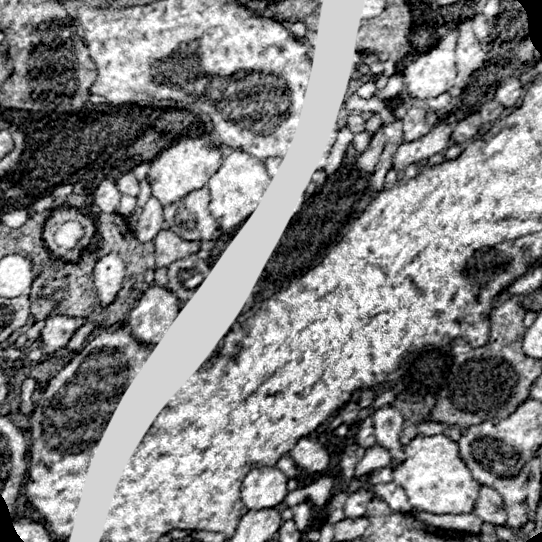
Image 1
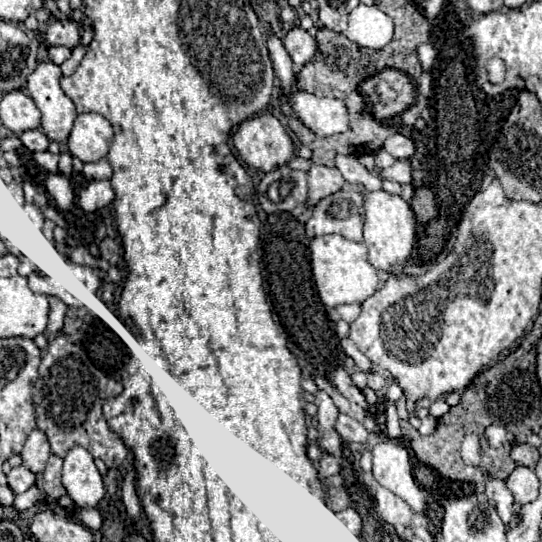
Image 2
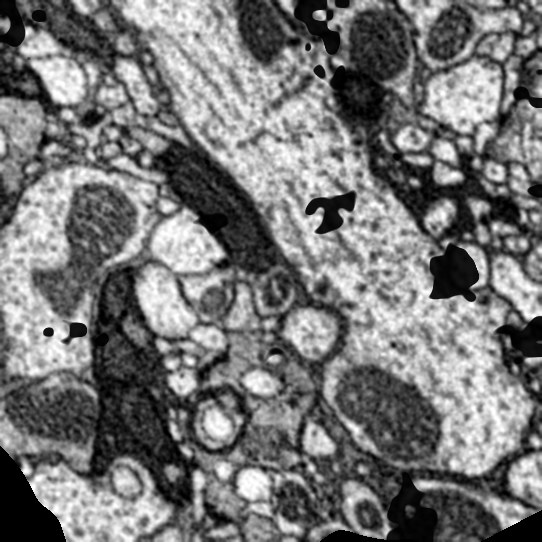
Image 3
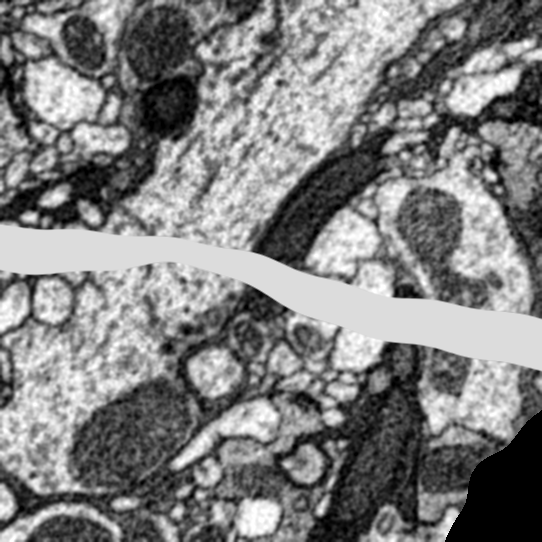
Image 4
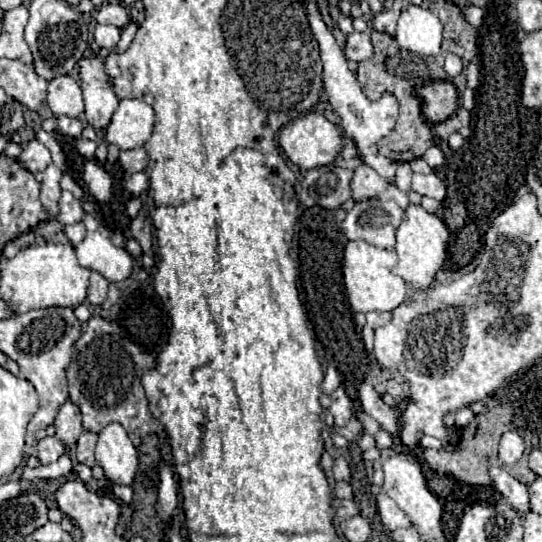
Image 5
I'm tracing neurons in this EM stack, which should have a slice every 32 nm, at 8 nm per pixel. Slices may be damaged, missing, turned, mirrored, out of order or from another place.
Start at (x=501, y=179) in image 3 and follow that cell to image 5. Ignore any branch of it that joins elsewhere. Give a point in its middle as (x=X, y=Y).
(x=70, y=211)

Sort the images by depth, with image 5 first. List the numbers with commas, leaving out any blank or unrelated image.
5, 4, 2, 1, 3

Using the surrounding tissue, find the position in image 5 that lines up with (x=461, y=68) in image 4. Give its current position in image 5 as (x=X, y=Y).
(x=381, y=499)

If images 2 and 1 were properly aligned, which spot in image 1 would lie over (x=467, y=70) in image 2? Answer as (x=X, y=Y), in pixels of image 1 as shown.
(x=13, y=172)

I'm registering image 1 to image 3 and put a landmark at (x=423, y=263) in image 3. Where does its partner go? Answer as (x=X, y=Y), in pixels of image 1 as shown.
(x=266, y=443)

